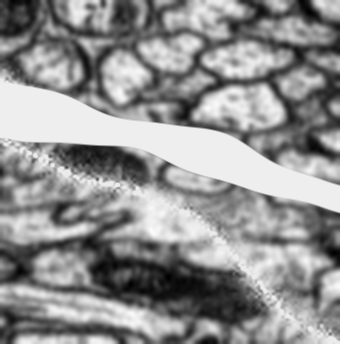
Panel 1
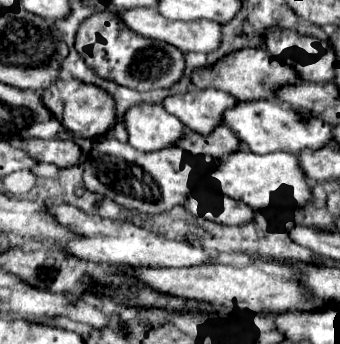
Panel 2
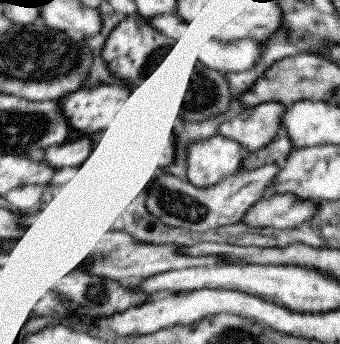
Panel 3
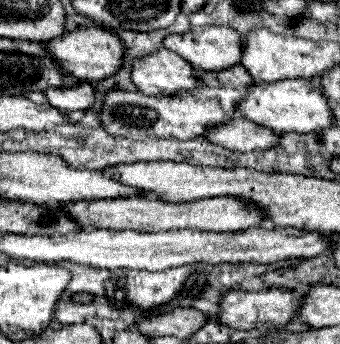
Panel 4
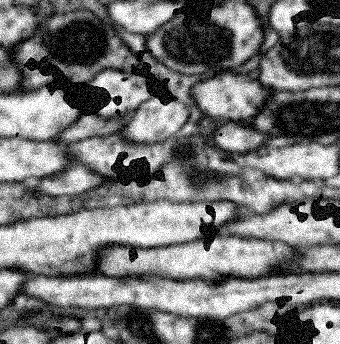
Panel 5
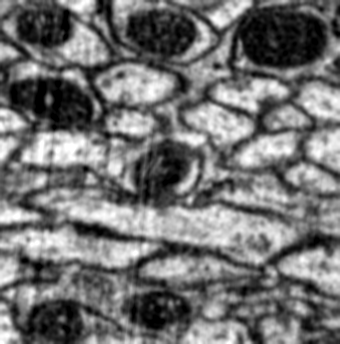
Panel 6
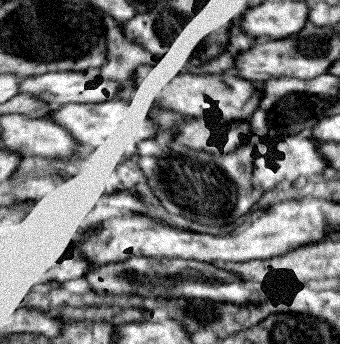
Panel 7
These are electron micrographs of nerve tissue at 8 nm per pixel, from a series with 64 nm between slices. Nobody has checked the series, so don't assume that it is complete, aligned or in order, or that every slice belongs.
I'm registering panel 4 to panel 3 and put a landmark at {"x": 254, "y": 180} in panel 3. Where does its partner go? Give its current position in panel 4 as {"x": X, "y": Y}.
{"x": 200, "y": 95}

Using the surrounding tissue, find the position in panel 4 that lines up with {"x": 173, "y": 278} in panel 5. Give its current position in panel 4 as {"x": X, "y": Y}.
{"x": 155, "y": 233}

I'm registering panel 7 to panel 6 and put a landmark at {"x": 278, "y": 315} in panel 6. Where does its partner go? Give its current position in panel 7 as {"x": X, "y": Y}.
{"x": 76, "y": 321}

